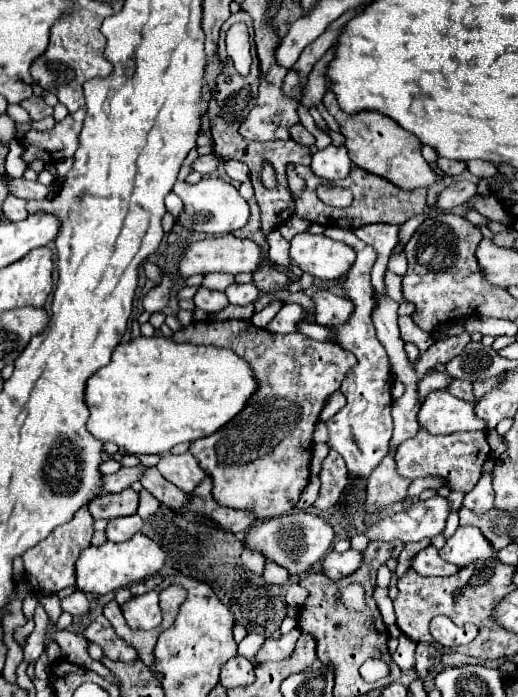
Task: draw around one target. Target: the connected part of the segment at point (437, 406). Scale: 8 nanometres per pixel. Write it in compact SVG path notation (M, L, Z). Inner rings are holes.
M447 390L431 392L417 418L431 434L453 434L453 432L473 432L485 430L485 422L473 414L475 402L467 402L451 396Z

